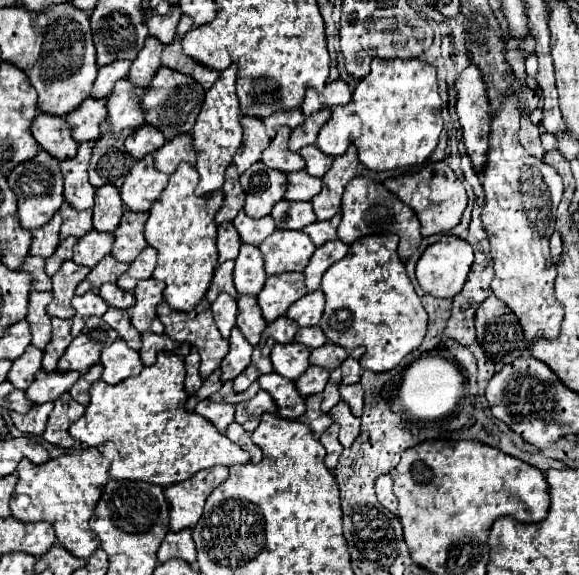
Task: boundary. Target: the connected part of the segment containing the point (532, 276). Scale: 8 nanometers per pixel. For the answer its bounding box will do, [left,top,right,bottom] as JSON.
[479,93,563,345]

